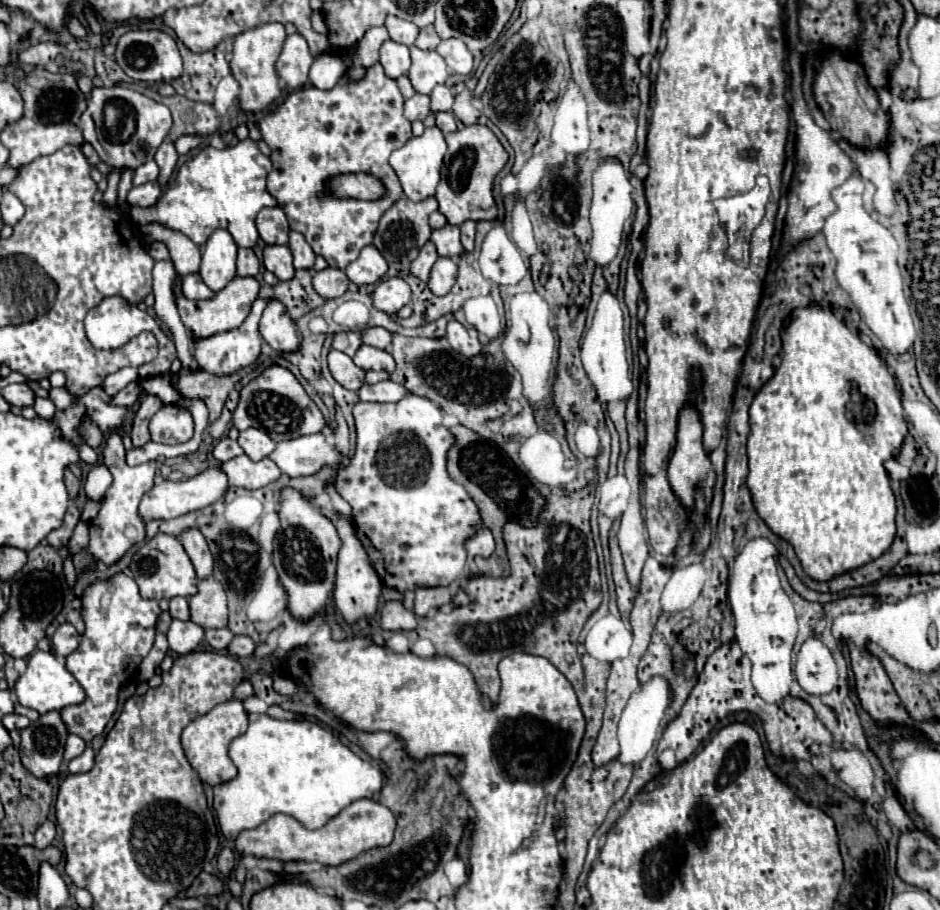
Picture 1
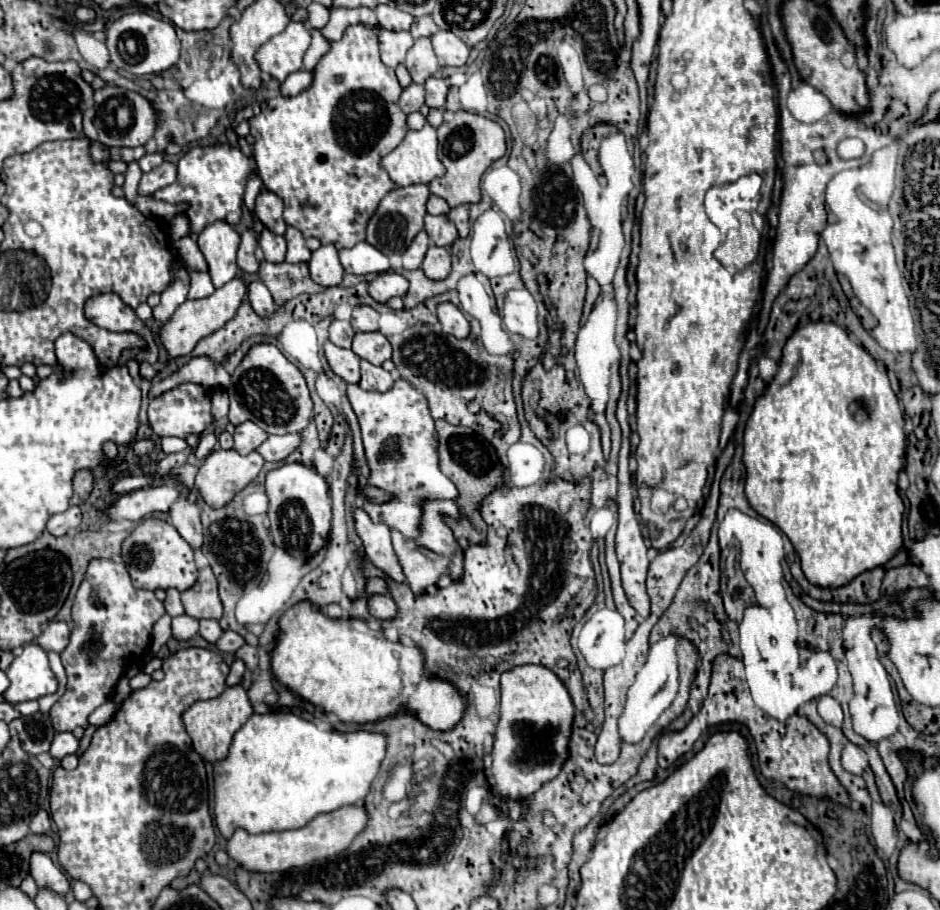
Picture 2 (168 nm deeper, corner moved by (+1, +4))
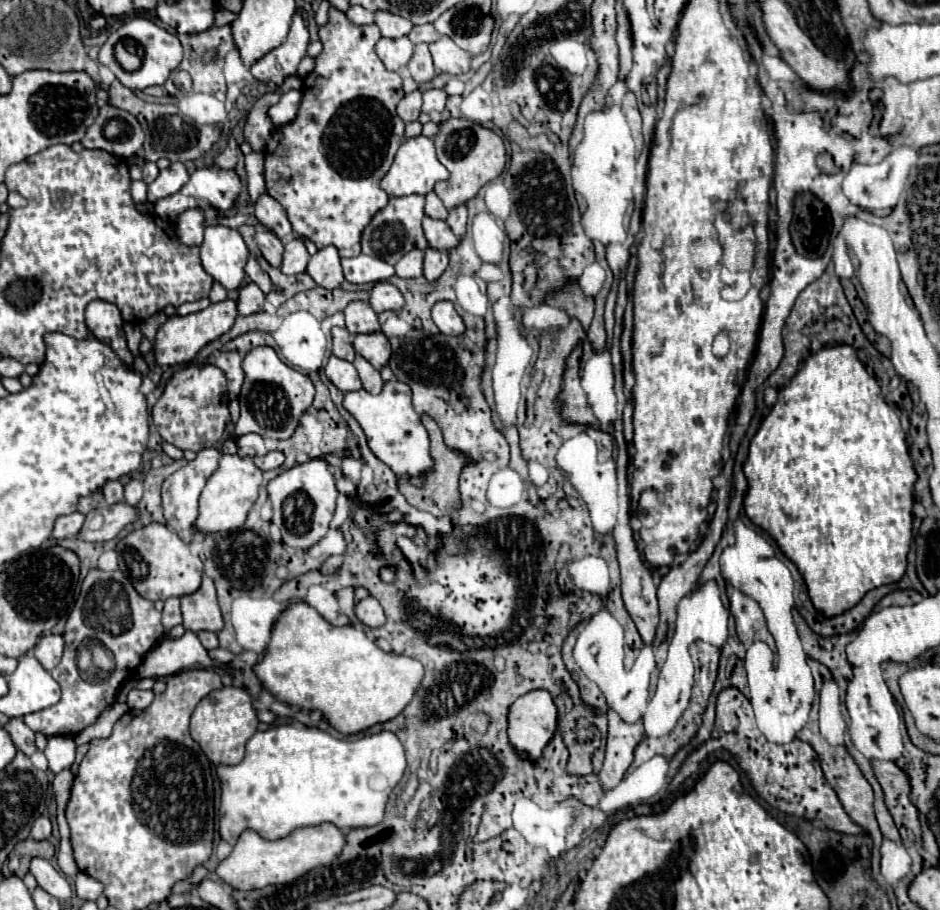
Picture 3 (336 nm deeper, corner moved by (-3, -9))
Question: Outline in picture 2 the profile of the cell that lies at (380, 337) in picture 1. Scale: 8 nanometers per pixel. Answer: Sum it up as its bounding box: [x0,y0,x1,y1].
[351,306,379,332]

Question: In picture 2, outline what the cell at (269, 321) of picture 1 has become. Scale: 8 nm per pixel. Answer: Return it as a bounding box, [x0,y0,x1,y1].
[249,280,277,318]

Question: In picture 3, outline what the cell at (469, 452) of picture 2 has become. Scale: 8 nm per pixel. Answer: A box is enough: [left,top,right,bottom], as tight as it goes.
[399,415,467,517]

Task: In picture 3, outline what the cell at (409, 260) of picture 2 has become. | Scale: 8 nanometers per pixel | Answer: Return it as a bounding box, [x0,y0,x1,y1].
[395,249,423,279]

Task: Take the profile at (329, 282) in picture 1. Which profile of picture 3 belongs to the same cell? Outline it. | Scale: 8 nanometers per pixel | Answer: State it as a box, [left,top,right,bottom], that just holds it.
[307,247,343,289]

